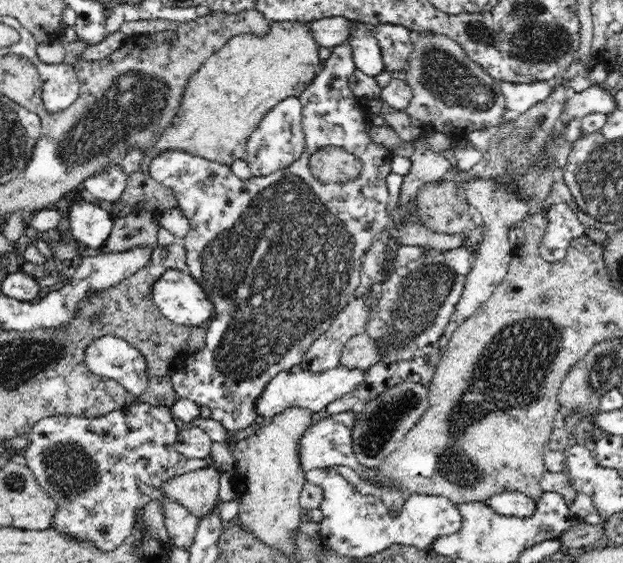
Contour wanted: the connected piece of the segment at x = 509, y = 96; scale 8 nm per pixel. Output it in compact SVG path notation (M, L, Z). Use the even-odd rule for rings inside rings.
M556 80L517 85L499 81L507 110L509 109L518 113L527 112L527 110L538 104L538 102L545 102L551 91L555 88L555 83Z

